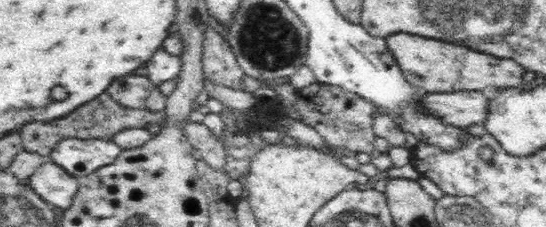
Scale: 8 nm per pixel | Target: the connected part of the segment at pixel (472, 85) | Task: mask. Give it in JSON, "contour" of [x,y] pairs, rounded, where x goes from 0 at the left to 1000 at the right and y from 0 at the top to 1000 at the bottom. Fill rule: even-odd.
{"contour":[[[723,145],[705,163],[705,194],[709,216],[723,256],[725,286],[733,295],[738,339],[756,383],[766,396],[786,405],[830,405],[830,401],[883,401],[894,374],[899,383],[952,383],[965,357],[958,348],[958,295],[951,295],[943,269],[936,260],[918,260],[912,251],[899,251],[899,242],[885,242],[885,233],[870,233],[857,207],[841,207],[839,198],[826,198],[817,181],[804,172],[778,167],[769,154],[753,154],[749,145]]]}

